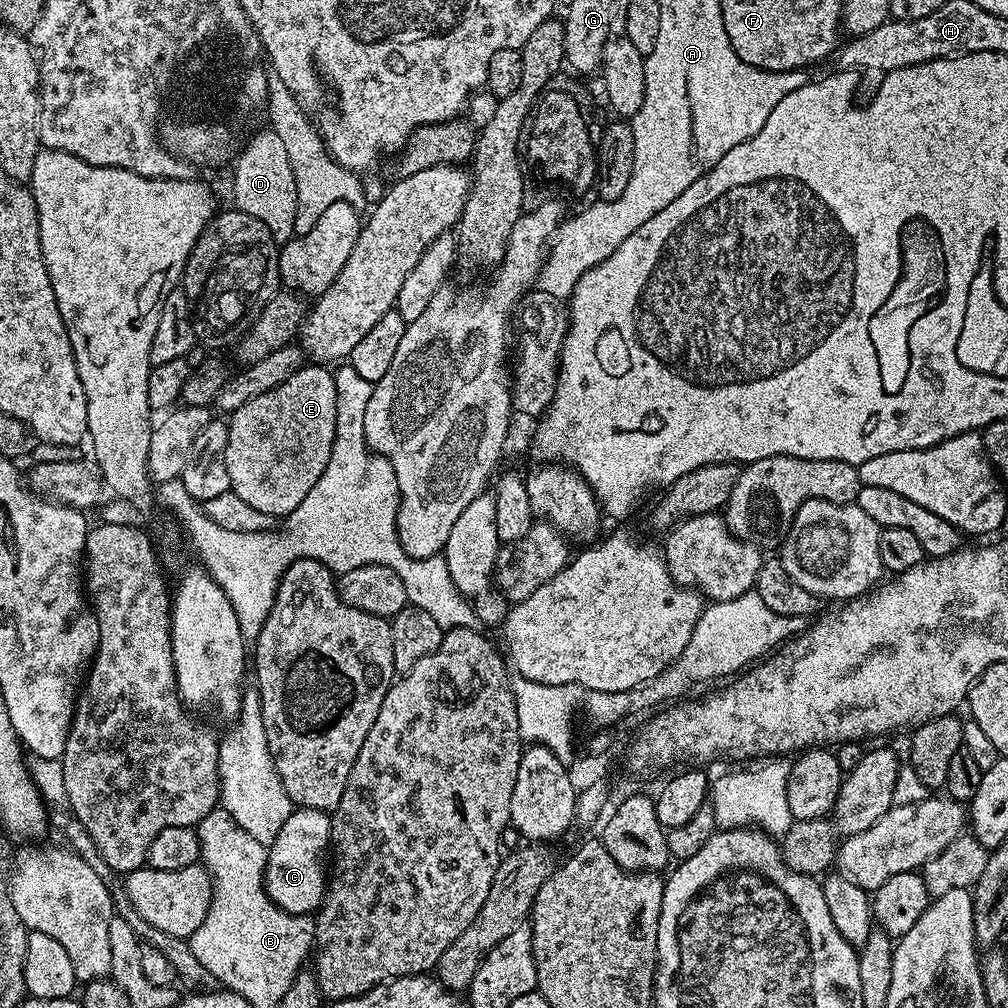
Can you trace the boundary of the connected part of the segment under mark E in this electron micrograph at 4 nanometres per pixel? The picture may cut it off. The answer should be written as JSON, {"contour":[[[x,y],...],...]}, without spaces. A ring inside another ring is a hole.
{"contour":[[[316,362],[304,364],[286,381],[246,401],[229,415],[224,461],[230,477],[230,490],[242,502],[249,503],[254,510],[267,516],[283,518],[292,513],[318,482],[330,460],[334,426],[337,425],[337,390],[334,387],[333,371],[326,368],[329,367]]]}

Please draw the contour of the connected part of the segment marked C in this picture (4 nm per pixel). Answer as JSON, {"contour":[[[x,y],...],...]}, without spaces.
{"contour":[[[296,808],[268,848],[265,892],[276,906],[292,915],[315,913],[324,900],[331,845],[331,817],[322,811]]]}

